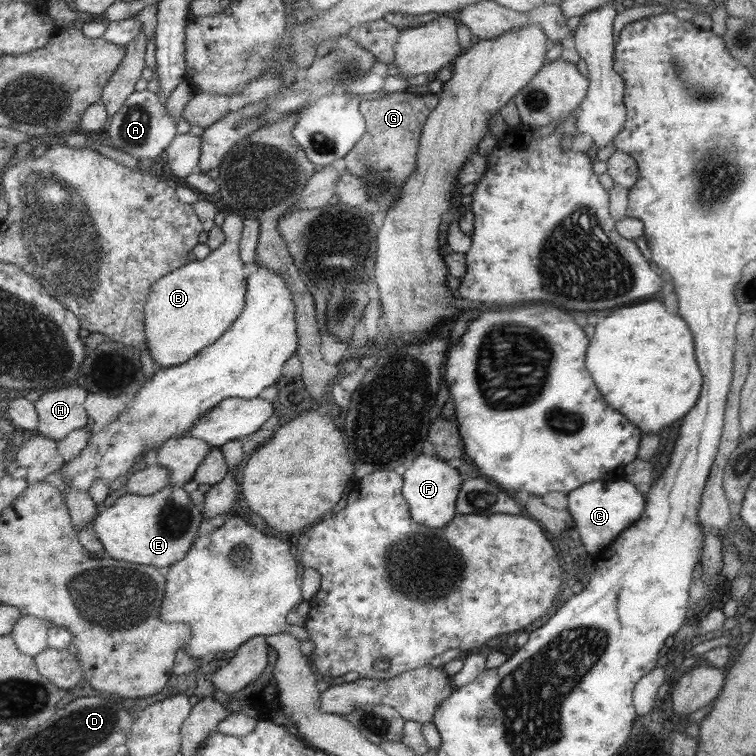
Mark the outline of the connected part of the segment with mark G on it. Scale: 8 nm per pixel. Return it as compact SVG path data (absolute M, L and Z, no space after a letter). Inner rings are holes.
M407 91L387 94L380 99L362 100L361 113L365 117L365 136L345 157L347 172L360 176L370 194L382 210L388 210L400 198L402 186L417 170L421 136L430 113L440 104L436 94L409 94Z

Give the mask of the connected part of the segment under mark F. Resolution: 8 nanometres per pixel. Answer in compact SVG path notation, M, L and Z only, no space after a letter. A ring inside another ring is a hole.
M424 452L414 458L404 472L404 498L409 504L414 523L428 527L432 531L449 526L457 517L457 497L461 494L462 480L460 474L446 464L446 460L437 455L427 455Z

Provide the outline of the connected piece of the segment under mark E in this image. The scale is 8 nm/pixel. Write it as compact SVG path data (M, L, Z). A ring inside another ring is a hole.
M168 484L152 495L126 493L118 498L113 506L104 508L98 514L93 520L93 528L96 537L103 544L107 557L118 561L154 566L165 572L168 568L182 561L189 553L190 546L195 542L198 526L204 520L204 514L205 510L202 510L202 505L192 504L192 500L188 498L188 492L183 487Z

